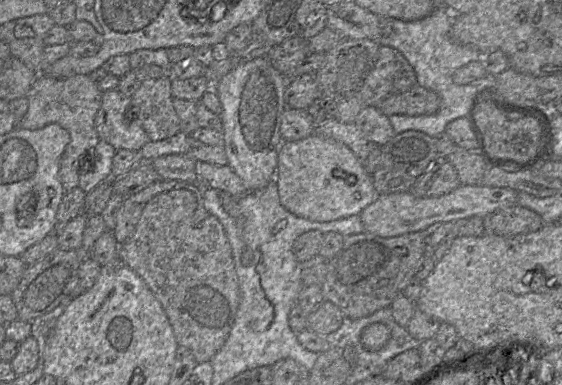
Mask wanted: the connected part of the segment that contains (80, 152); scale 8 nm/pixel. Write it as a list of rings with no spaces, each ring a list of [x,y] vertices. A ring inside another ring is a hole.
[[[39,74],[26,95],[29,105],[21,118],[22,128],[36,130],[56,123],[70,134],[70,142],[62,153],[59,168],[59,180],[65,192],[78,187],[81,164],[85,162],[85,157],[90,155],[90,152],[93,156],[93,149],[101,140],[95,127],[95,117],[101,106],[102,94],[89,75],[56,78]]]

